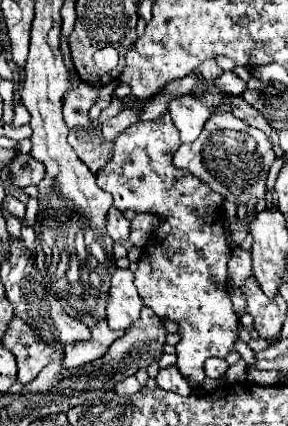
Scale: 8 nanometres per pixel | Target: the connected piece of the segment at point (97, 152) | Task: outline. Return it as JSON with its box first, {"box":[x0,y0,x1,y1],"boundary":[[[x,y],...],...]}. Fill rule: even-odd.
{"box":[63,82,113,174],"boundary":[[[81,82],[67,92],[63,102],[63,118],[69,129],[68,143],[87,168],[97,174],[111,158],[113,144],[105,144],[101,128],[95,128],[87,118],[89,108],[97,100],[98,87]]]}

